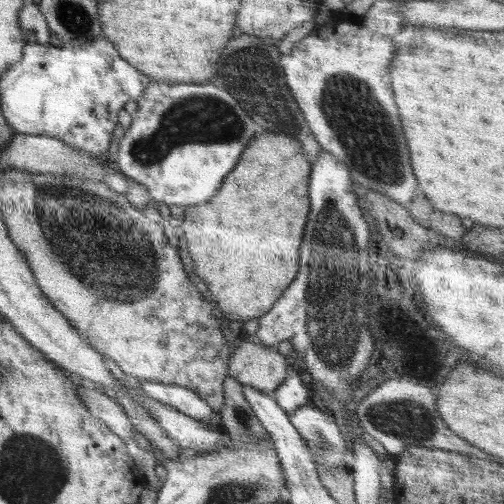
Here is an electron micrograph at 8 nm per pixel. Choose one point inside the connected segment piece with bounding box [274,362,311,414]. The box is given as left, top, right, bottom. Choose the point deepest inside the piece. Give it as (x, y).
(293, 392)

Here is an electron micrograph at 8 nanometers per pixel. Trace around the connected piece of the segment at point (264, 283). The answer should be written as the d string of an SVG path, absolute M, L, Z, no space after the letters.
M266 132L264 136L256 136L252 142L250 142L250 150L246 148L240 162L236 163L236 168L232 170L224 180L224 184L216 192L214 196L196 206L186 207L184 219L181 220L181 226L179 230L182 234L186 235L186 246L188 246L188 252L194 260L194 268L196 268L196 274L204 280L204 284L208 286L214 302L218 305L218 308L222 310L222 314L226 317L226 320L236 321L251 321L254 318L260 318L268 310L272 309L272 305L282 296L282 293L290 286L292 280L298 274L298 248L300 248L300 242L302 242L302 234L304 234L304 226L306 226L306 216L310 212L310 202L308 202L308 178L310 178L310 164L306 162L304 154L302 154L302 148L300 144L292 138L292 136L286 136L286 133L282 132Z

